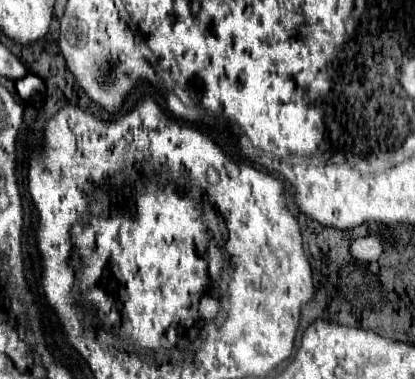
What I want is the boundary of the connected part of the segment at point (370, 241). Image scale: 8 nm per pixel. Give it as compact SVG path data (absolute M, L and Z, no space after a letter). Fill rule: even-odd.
M370 234L354 240L354 244L350 246L350 252L354 254L354 258L370 262L372 258L376 258L376 254L382 254L382 246L384 246L384 240L378 234Z

